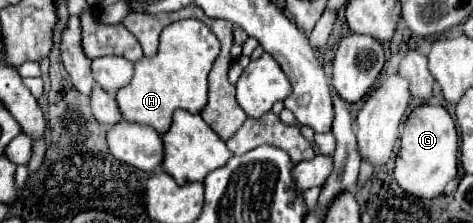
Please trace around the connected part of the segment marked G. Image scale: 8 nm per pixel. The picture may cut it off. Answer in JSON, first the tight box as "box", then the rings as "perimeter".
{"box":[395,105,457,197],"perimeter":[[[417,105],[405,121],[401,135],[401,149],[395,161],[397,183],[417,197],[437,197],[443,193],[445,185],[457,175],[457,129],[445,107]]]}

